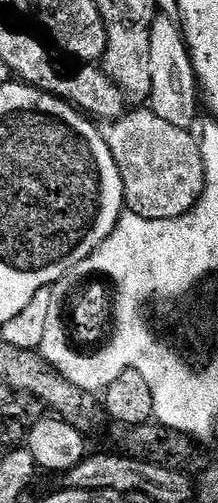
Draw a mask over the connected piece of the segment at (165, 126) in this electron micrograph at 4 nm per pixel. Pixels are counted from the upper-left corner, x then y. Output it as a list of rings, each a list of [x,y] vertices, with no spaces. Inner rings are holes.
[[[151,110],[131,112],[111,121],[102,132],[102,142],[110,148],[121,174],[125,209],[144,220],[181,216],[196,204],[202,187],[193,141],[188,141],[189,133],[185,129],[158,118]]]

